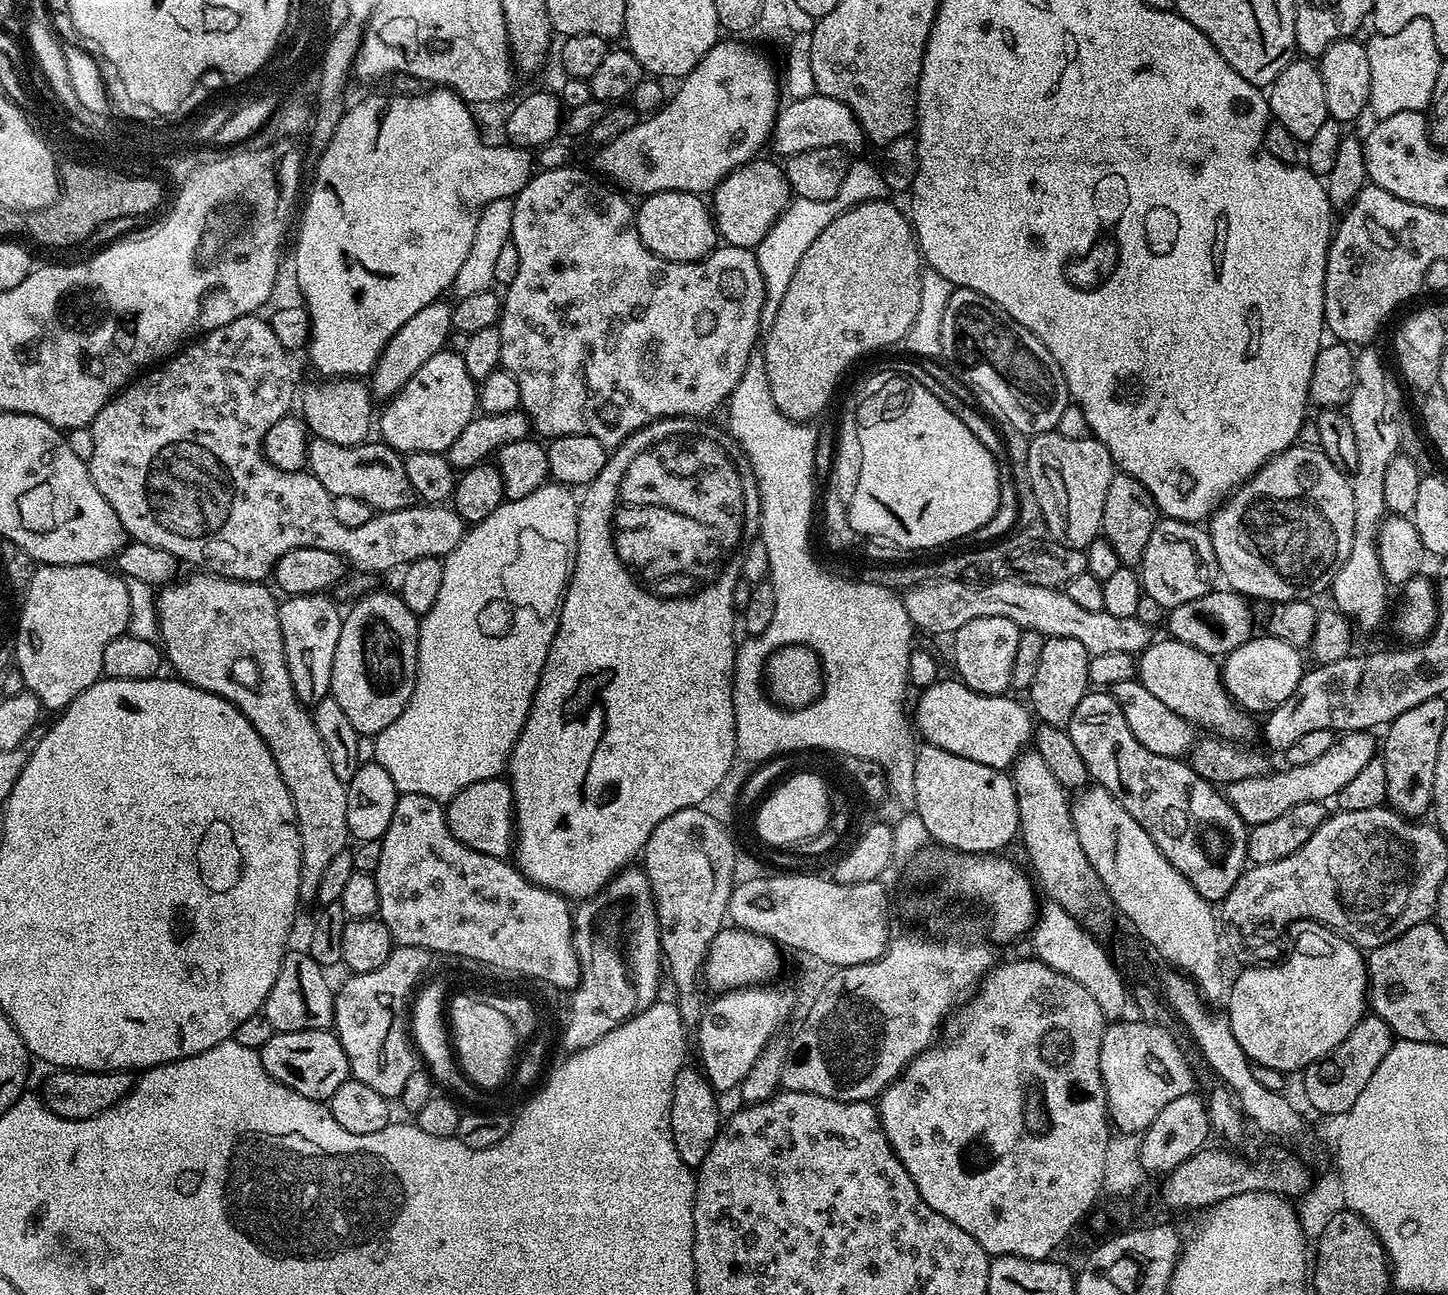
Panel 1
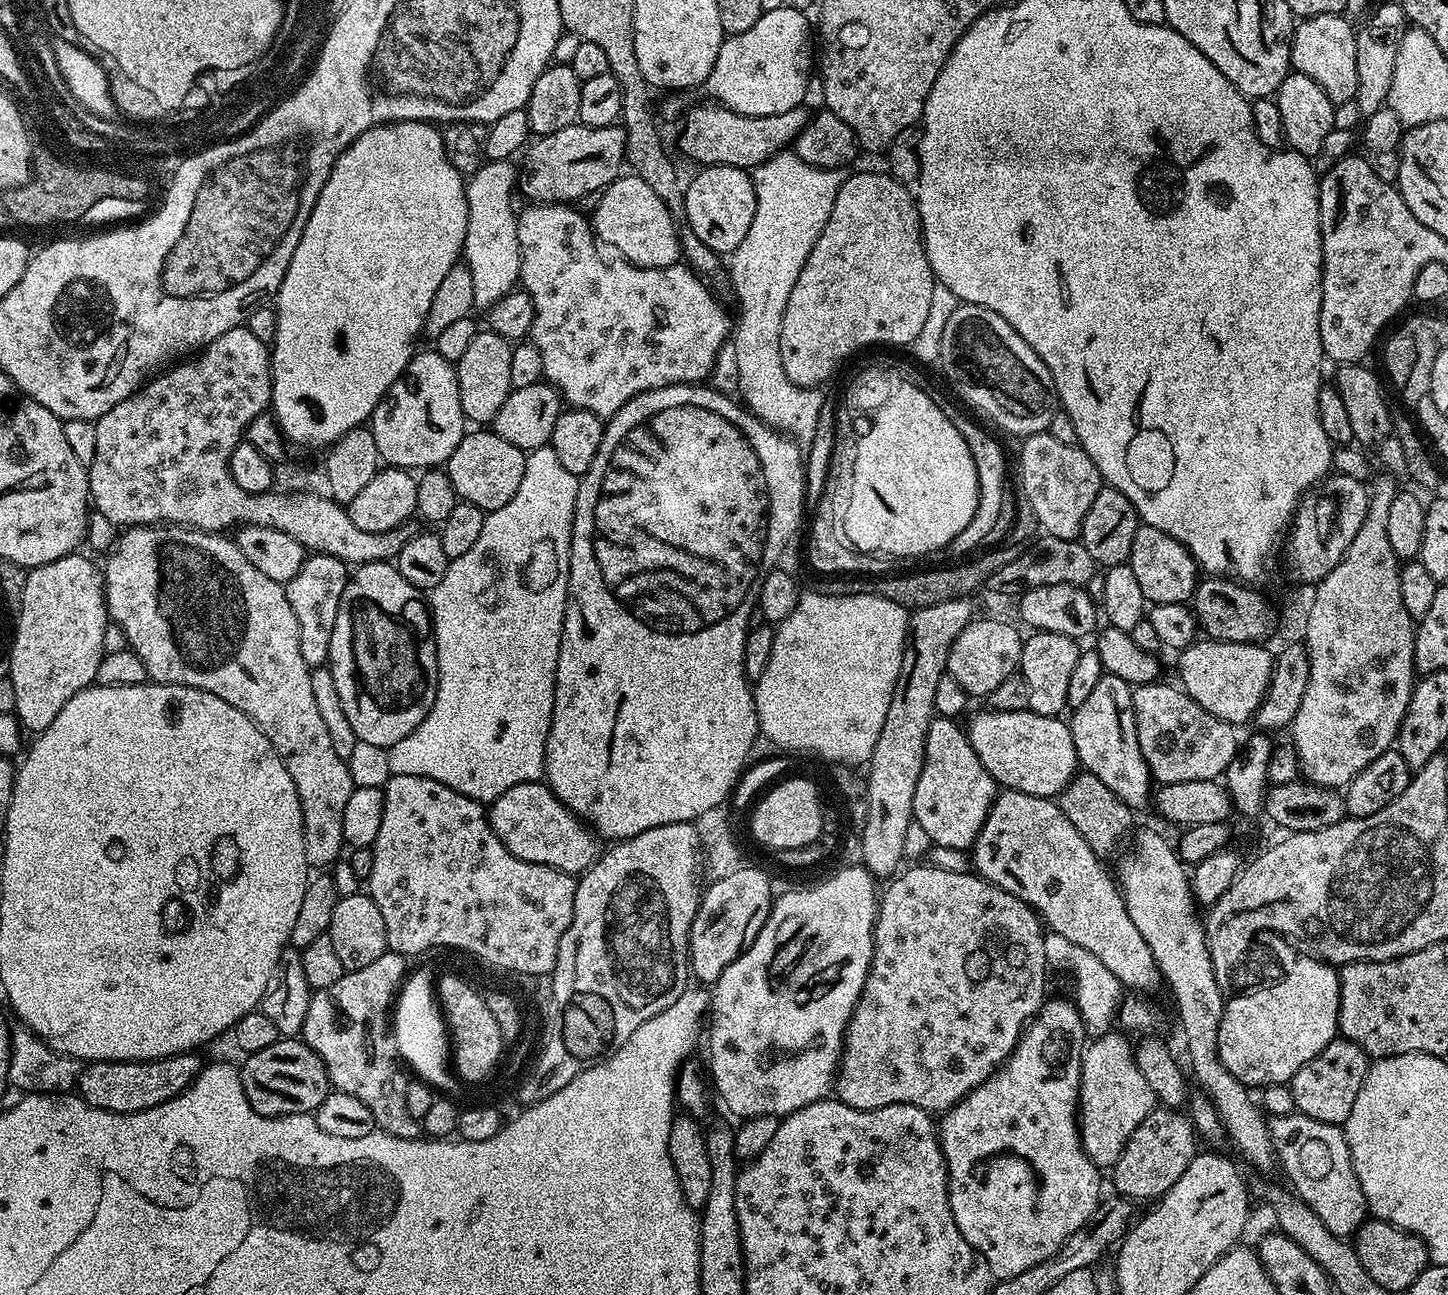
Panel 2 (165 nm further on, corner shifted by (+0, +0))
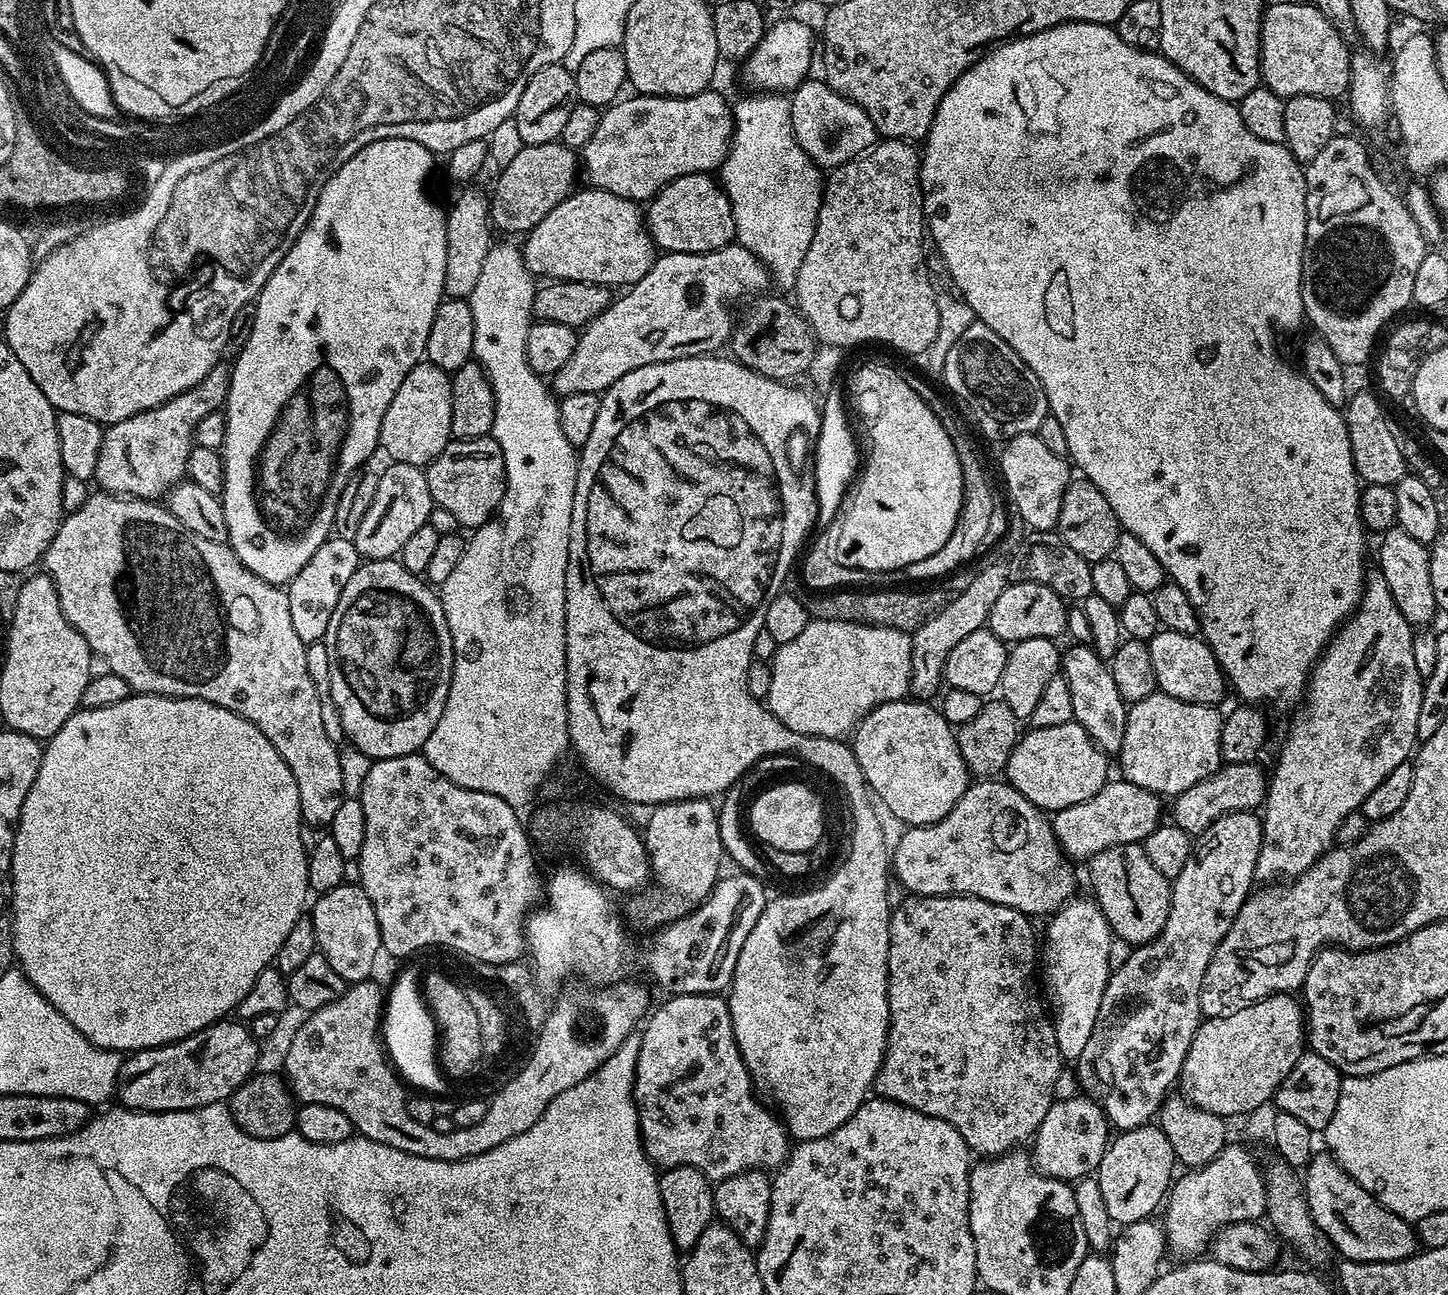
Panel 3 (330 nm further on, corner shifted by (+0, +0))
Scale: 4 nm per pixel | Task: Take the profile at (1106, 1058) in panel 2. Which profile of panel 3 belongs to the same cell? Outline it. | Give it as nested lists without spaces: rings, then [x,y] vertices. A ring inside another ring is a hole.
[[[1079,1095],[1053,1102],[1035,1134],[1030,1155],[1036,1171],[1044,1176],[1077,1182],[1091,1177],[1102,1162],[1102,1154],[1106,1154],[1110,1143],[1108,1115],[1091,1096]]]

